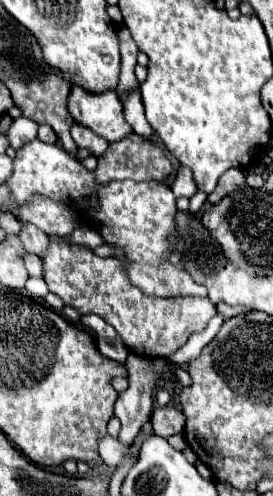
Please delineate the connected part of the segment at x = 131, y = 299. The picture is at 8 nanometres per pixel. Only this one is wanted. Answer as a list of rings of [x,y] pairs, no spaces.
[[[50,237],[48,247],[40,257],[48,289],[58,295],[64,305],[74,307],[80,315],[100,315],[108,325],[116,329],[126,349],[138,357],[156,359],[174,355],[174,351],[178,351],[192,333],[202,331],[202,327],[206,327],[206,323],[216,315],[216,309],[208,299],[164,299],[144,295],[136,285],[132,285],[120,259],[102,259],[94,255],[92,249],[78,245],[72,239]]]

